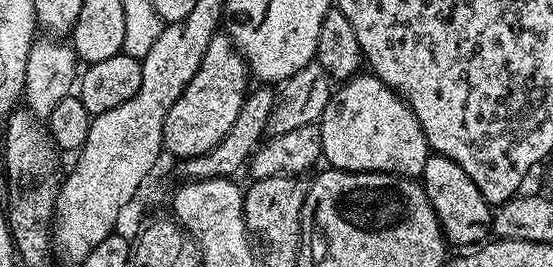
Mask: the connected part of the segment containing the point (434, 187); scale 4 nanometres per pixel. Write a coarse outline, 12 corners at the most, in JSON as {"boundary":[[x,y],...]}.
{"boundary":[[430,154],[419,179],[445,238],[490,238],[494,208],[475,181]]}

